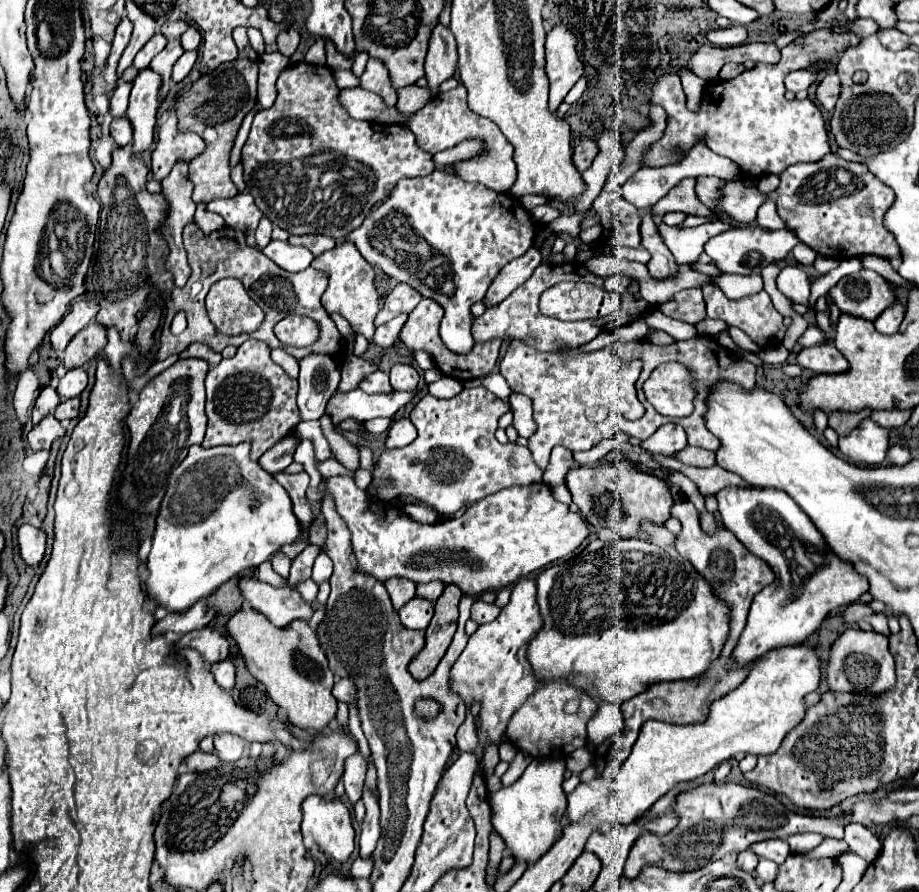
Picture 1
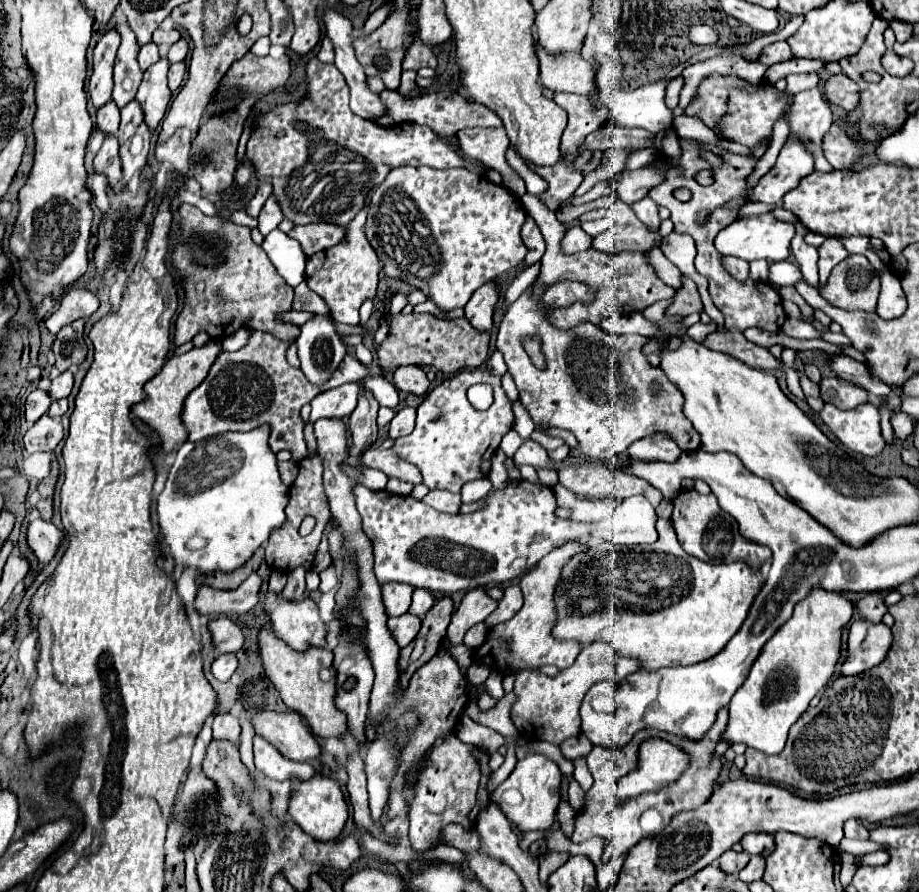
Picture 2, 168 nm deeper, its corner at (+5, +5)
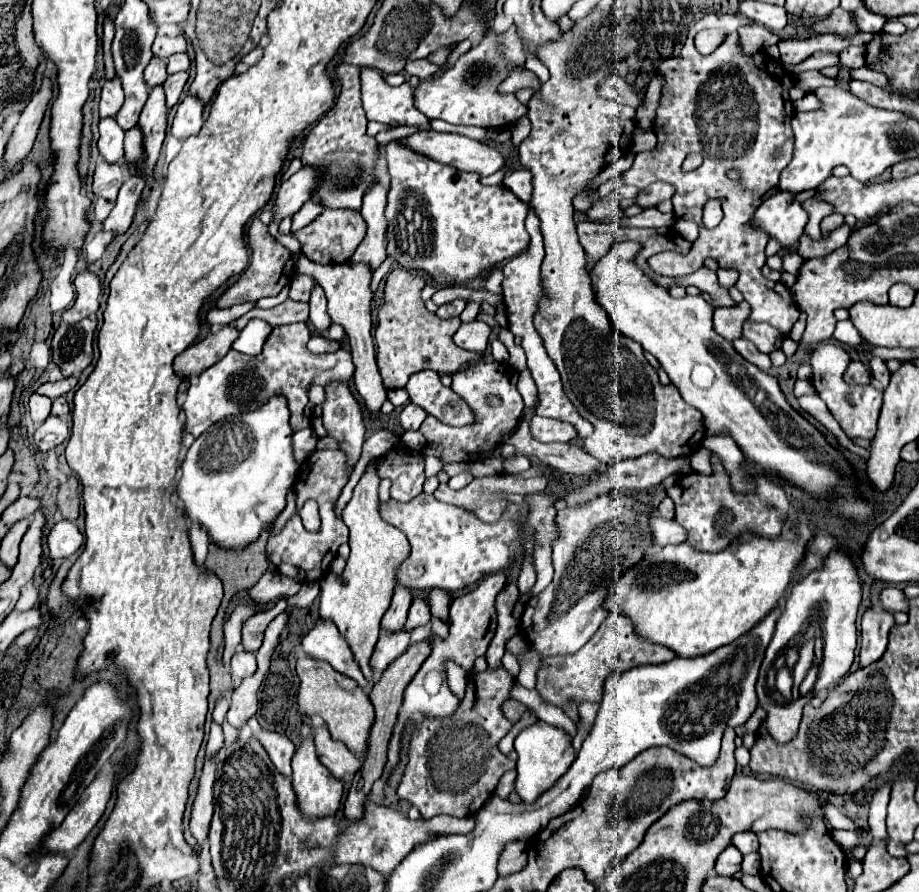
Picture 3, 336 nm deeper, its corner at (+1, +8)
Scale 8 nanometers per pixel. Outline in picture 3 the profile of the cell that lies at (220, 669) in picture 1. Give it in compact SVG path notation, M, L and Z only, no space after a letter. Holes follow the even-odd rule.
M239 650L233 660L231 660L231 676L233 676L233 682L239 684L243 678L247 676L253 676L257 672L257 658L253 652L247 652L247 650Z

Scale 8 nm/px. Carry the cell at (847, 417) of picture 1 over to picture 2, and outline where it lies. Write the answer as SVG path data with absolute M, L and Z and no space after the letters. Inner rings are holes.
M825 377L821 379L819 383L821 387L821 399L827 401L827 403L833 403L835 407L841 407L841 409L853 409L853 407L859 407L861 403L867 401L867 391L857 387L857 385L851 385L847 381L841 381L837 377Z

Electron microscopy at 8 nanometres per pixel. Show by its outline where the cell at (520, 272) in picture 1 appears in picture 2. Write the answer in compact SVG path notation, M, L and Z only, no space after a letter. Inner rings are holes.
M491 279L489 283L481 285L465 305L465 317L471 321L471 325L479 331L489 331L493 325L493 311L499 301L501 285L497 279Z

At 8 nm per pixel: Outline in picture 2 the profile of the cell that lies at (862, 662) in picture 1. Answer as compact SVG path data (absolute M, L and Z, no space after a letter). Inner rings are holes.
M855 621L851 625L851 637L847 641L847 661L841 665L841 675L857 675L877 667L885 661L893 643L891 629L883 623Z

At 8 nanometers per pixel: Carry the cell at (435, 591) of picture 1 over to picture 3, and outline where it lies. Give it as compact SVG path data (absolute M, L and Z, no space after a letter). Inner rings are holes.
M415 598L415 600L413 600L413 604L411 604L411 608L409 608L409 618L407 618L405 630L407 630L407 632L411 632L413 628L427 624L429 620L431 620L431 612L429 612L427 602L425 602L425 600L421 600L421 598Z

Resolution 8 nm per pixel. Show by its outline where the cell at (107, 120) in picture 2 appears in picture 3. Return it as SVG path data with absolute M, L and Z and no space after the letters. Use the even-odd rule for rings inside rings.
M105 118L99 122L99 152L105 162L109 164L119 164L125 158L123 150L123 130L115 122L115 118Z

